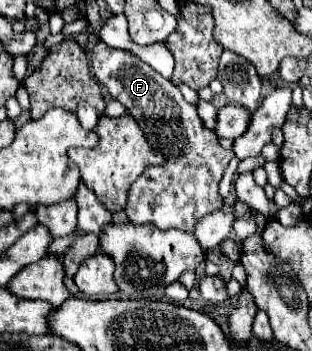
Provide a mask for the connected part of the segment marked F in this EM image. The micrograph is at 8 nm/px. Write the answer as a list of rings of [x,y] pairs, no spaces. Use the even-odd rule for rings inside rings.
[[[99,41],[95,45],[95,59],[91,59],[95,79],[107,87],[127,113],[137,121],[145,133],[149,145],[163,155],[161,165],[147,167],[139,179],[131,185],[125,213],[131,223],[153,223],[159,229],[191,231],[195,221],[207,213],[215,213],[223,207],[219,195],[219,181],[233,157],[219,145],[219,137],[213,129],[205,127],[197,115],[197,107],[187,103],[181,91],[167,79],[163,79],[151,65],[125,49],[113,49]]]

